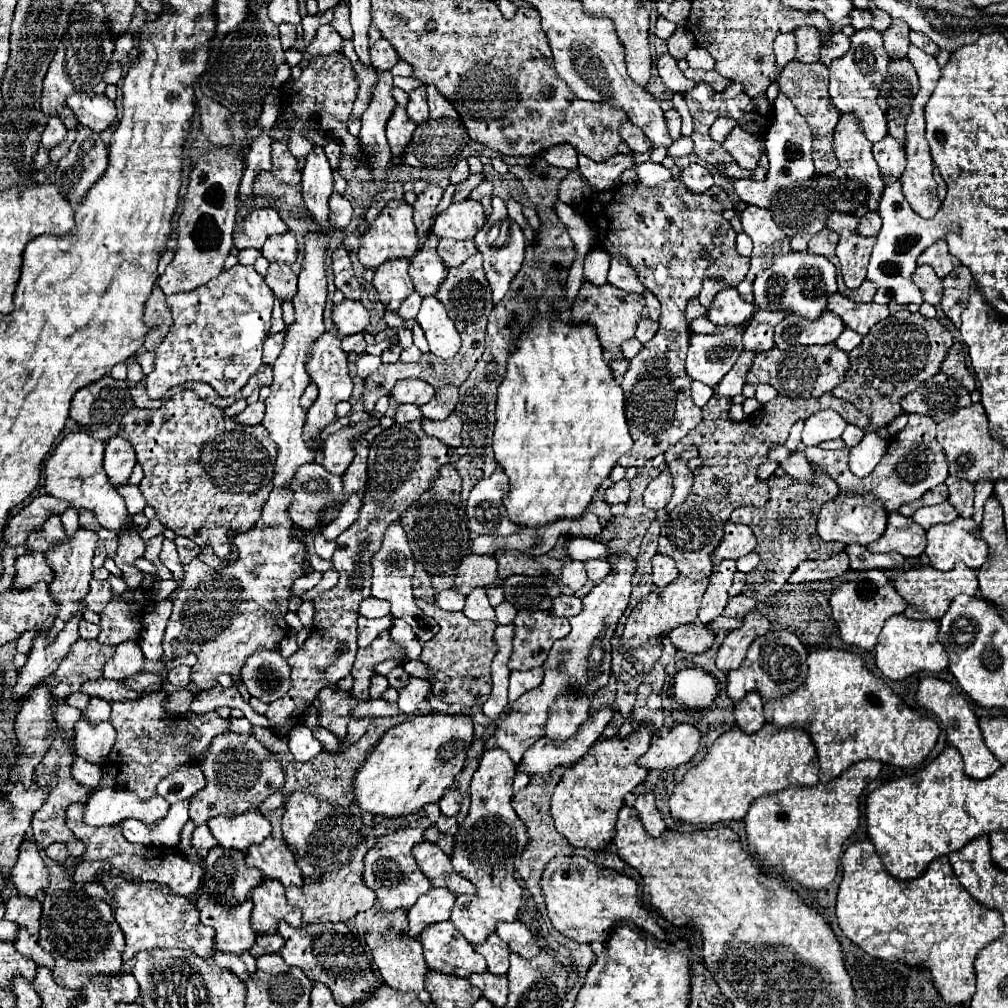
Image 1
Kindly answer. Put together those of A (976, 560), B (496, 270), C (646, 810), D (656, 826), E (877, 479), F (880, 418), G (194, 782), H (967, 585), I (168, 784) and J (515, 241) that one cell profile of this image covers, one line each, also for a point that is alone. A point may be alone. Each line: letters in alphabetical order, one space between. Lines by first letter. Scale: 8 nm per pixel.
A
B J
C D
E
F
G I
H

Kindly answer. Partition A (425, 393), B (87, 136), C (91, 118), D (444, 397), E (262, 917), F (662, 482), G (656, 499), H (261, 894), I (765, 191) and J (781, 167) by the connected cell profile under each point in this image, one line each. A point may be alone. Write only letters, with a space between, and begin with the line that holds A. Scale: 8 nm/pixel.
A
B
C
D
E H
F G
I J

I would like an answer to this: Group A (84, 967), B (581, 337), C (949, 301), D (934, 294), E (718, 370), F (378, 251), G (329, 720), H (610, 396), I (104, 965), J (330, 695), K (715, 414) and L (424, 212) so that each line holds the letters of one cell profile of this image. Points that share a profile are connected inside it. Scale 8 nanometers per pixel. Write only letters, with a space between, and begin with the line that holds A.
A I
B H
C
D
E
F
G J
K
L

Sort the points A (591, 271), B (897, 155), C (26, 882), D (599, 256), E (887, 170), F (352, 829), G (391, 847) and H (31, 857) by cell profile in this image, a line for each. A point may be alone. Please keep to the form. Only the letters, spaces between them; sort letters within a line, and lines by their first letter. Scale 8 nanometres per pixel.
A D
B E
C H
F
G

